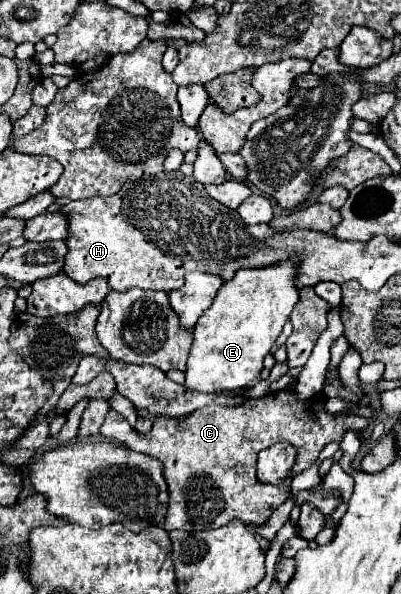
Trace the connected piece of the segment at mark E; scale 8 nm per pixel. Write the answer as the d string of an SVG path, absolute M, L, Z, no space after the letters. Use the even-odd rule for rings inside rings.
M286 262L282 266L266 266L266 268L244 268L238 270L230 282L224 282L218 290L212 306L204 310L200 320L194 328L194 342L190 348L188 364L186 364L186 388L214 394L224 390L242 390L256 382L262 372L262 362L270 348L274 346L276 338L282 332L282 326L290 318L294 304L298 302L298 288L294 286L296 280L296 264Z

